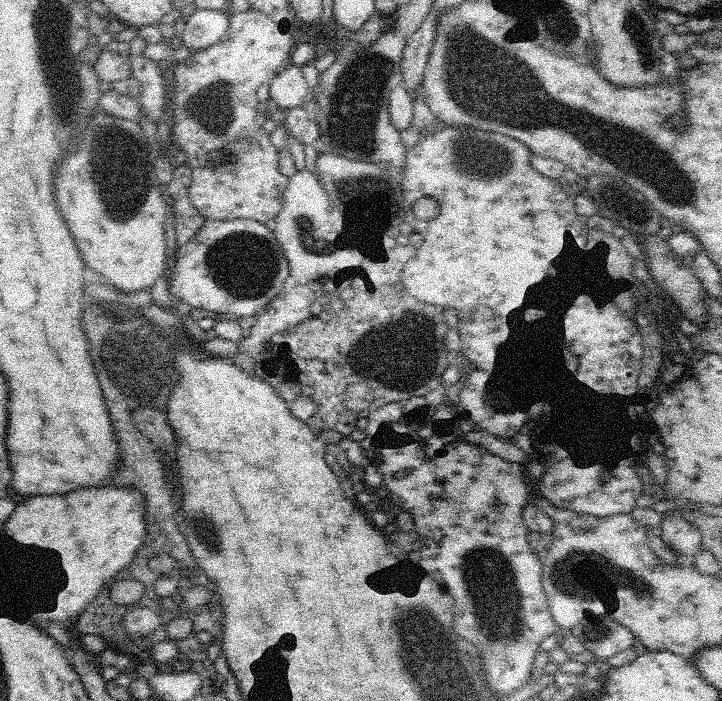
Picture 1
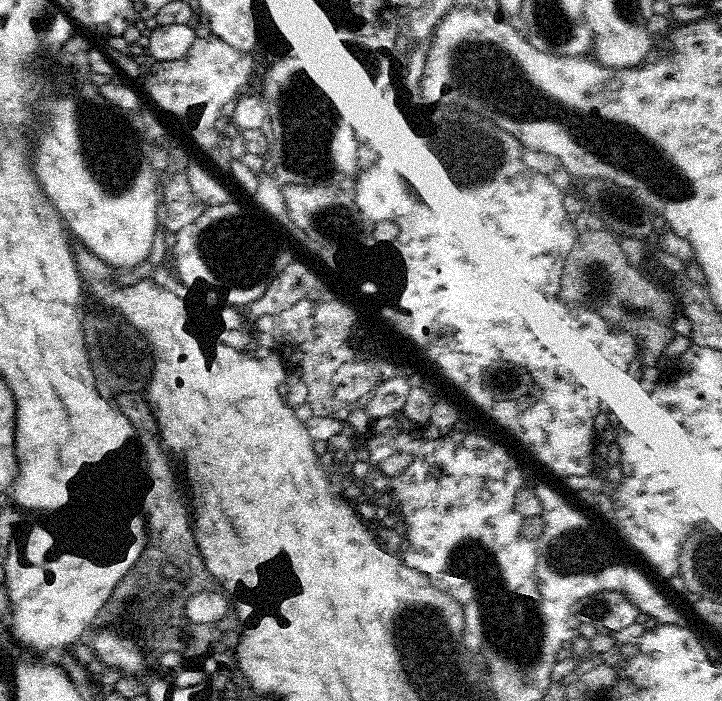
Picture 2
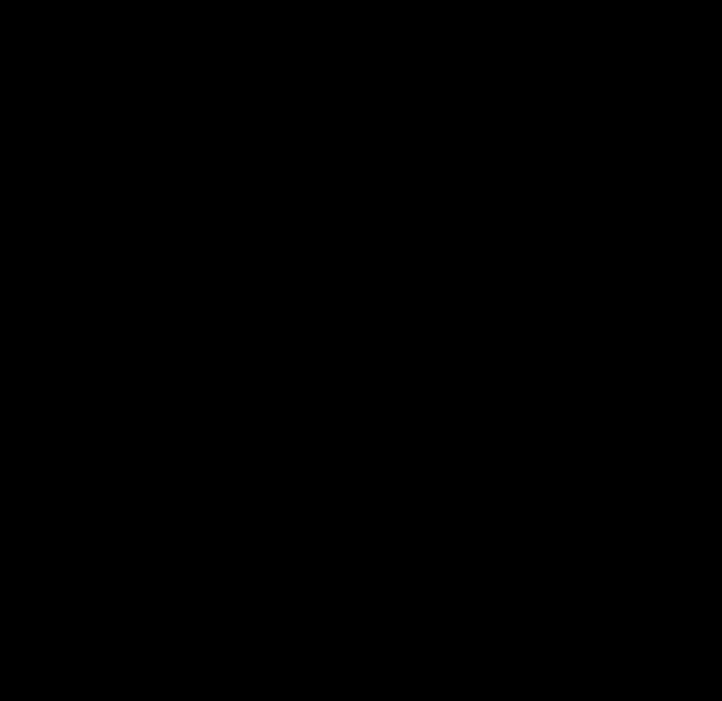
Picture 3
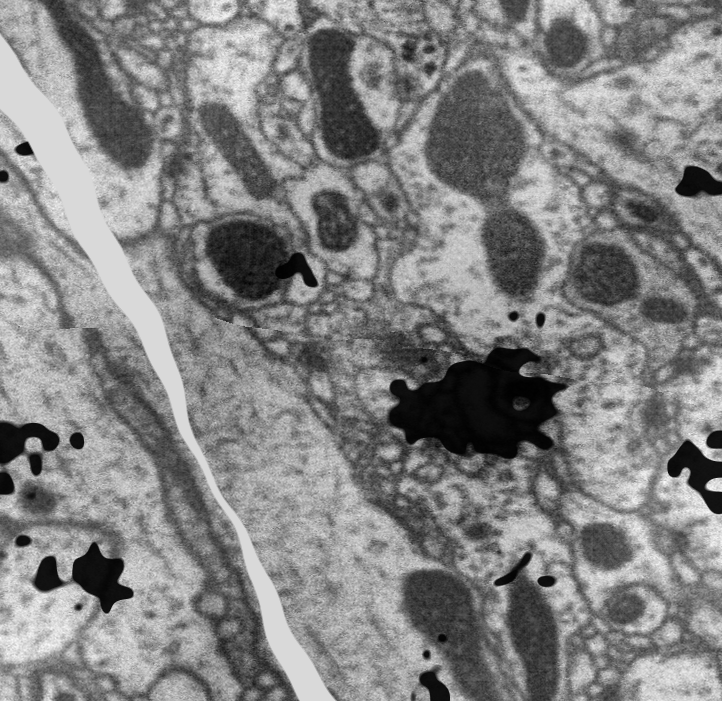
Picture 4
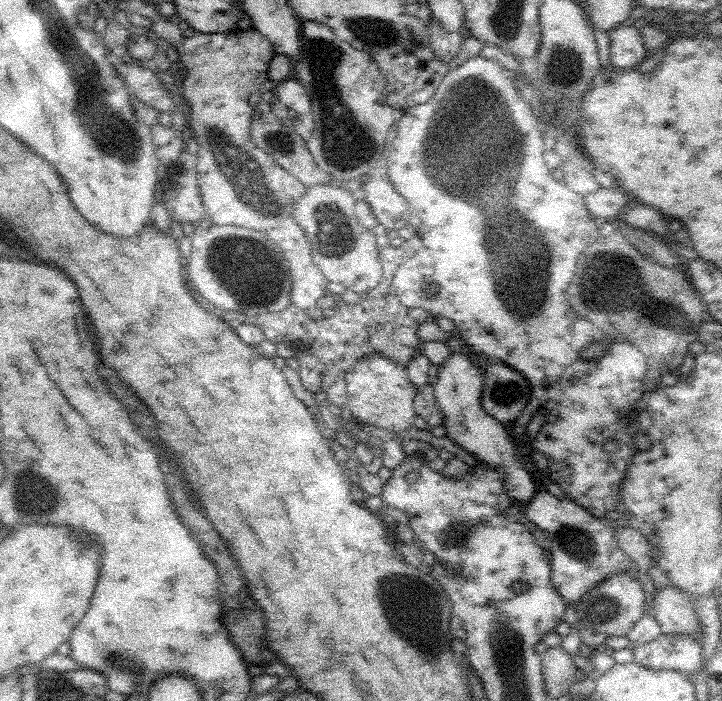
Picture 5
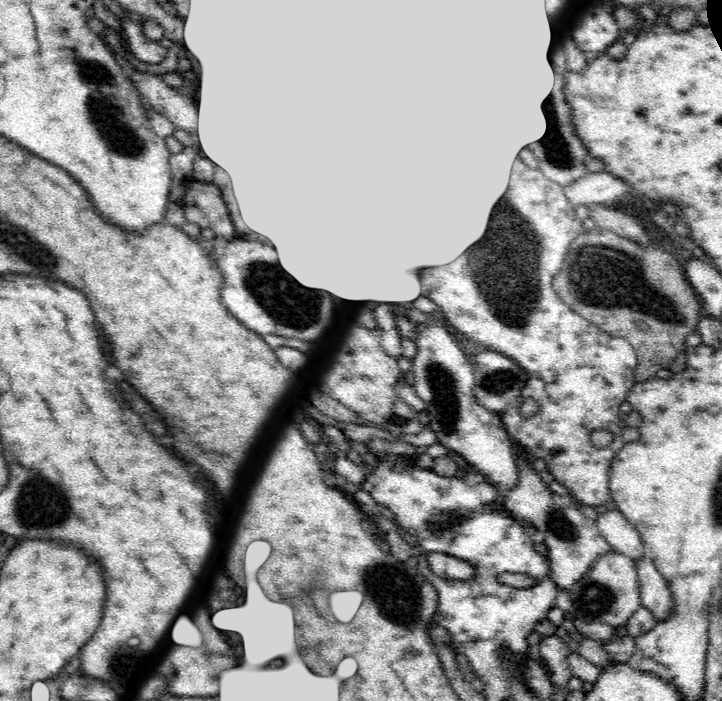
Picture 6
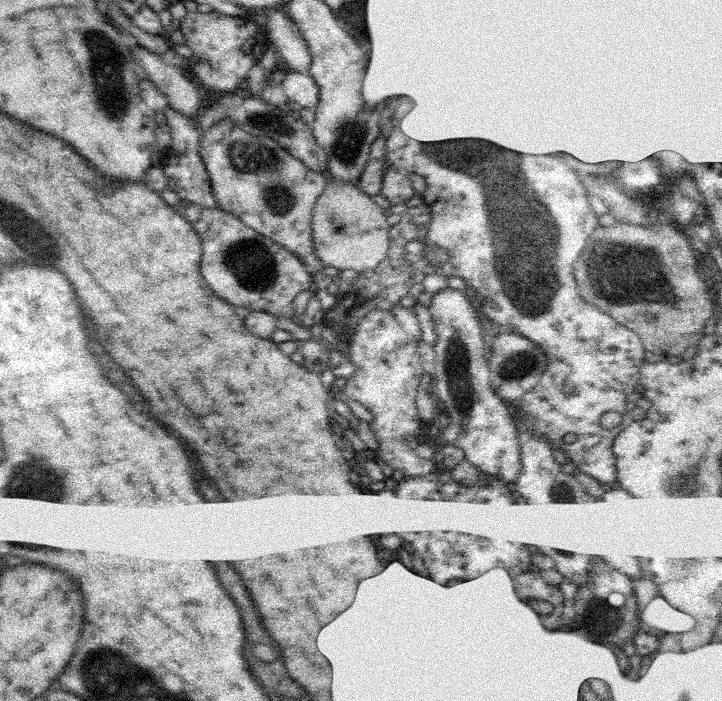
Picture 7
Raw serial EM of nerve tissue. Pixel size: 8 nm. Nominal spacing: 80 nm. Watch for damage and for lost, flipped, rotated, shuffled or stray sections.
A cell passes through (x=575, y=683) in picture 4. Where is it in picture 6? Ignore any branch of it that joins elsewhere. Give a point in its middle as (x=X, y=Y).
(x=554, y=650)

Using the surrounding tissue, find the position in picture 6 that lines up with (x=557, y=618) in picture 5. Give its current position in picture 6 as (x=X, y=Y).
(x=550, y=614)

